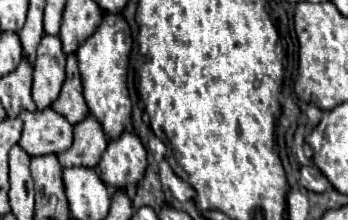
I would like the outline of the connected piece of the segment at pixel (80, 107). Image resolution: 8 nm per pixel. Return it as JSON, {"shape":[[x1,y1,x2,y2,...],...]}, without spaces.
{"shape":[[76,53,68,55,66,81,62,85,58,99,52,103,52,109,58,111,60,115,64,115,72,125,76,125,78,121,82,121,88,115,88,105,82,95,82,81,80,81]]}

